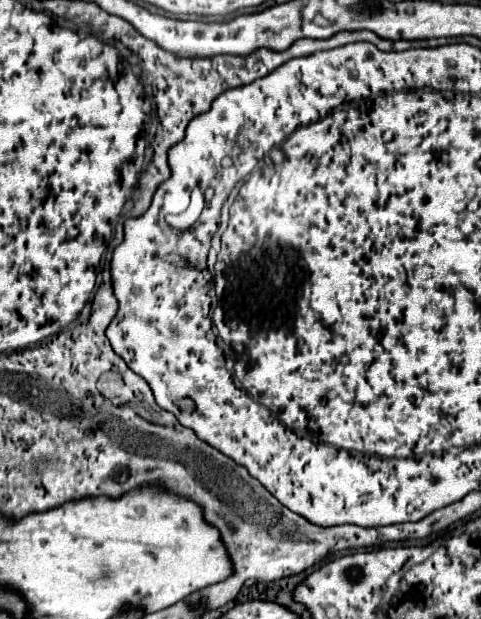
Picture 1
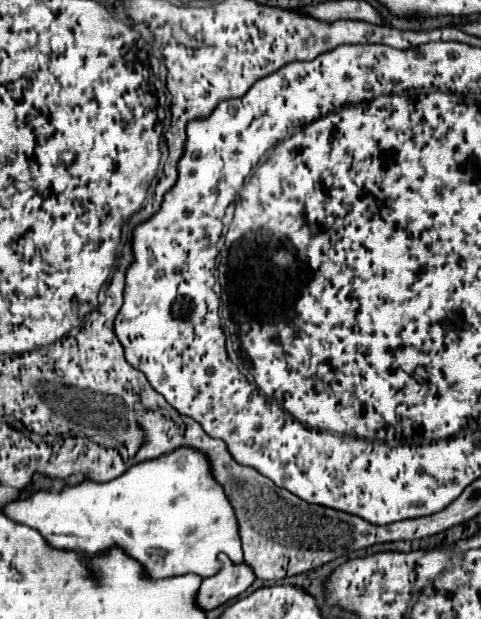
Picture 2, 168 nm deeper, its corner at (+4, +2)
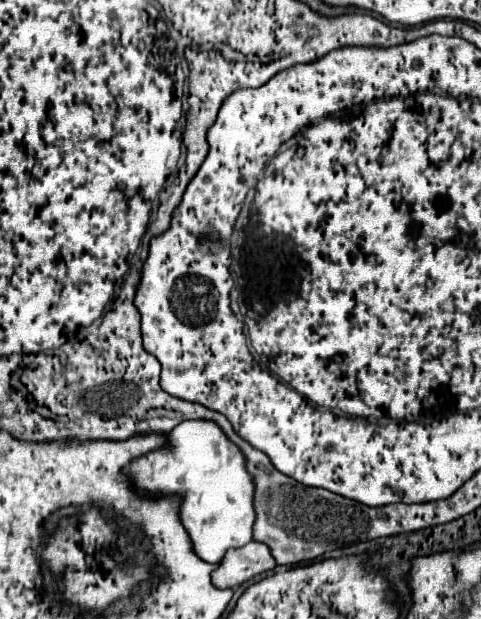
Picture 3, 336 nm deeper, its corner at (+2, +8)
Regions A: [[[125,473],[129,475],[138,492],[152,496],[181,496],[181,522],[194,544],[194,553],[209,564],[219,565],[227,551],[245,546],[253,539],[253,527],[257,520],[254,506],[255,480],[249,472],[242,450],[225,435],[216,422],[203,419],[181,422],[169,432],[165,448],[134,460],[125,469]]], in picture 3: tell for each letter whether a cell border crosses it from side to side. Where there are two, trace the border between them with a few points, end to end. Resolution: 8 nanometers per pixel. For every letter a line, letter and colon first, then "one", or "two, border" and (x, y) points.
A: one

